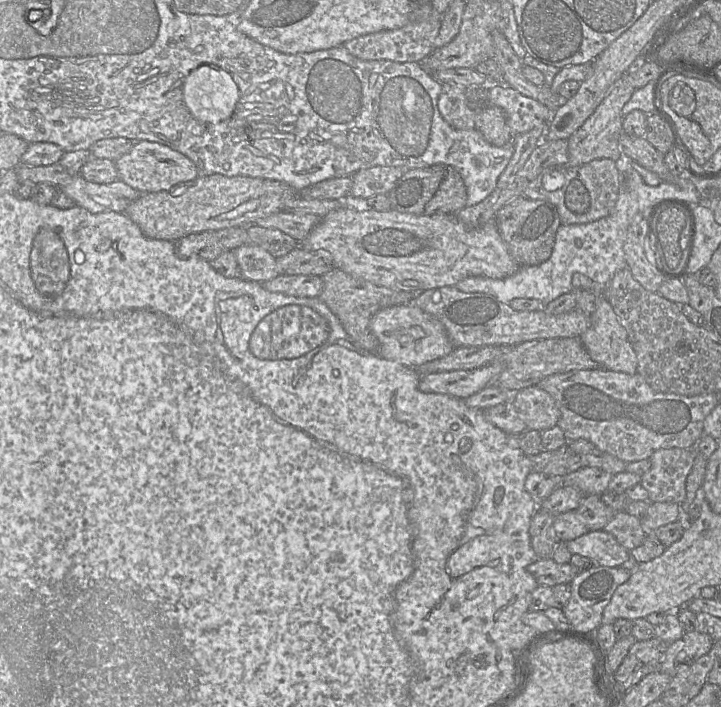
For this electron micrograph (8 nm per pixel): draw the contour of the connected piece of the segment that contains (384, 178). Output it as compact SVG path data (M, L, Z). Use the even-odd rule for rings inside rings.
M375 166L352 175L350 195L356 200L366 200L379 194L388 194L398 179L409 169L393 166Z

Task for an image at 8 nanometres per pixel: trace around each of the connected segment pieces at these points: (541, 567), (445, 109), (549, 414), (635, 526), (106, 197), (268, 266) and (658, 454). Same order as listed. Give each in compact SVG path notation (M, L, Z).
M552 558L537 559L527 567L527 570L536 579L538 585L550 587L570 584L578 574L570 562L559 564Z
M442 83L438 109L443 119L457 130L475 129L477 112L488 105L496 106L503 110L511 133L511 140L529 132L540 124L550 124L554 112L537 100L522 95L505 83L492 83L481 87L465 87L455 83Z
M538 385L515 392L511 400L527 429L543 432L557 425L560 419L555 399Z
M626 511L616 512L604 530L612 534L628 551L640 546L647 535L642 521Z
M80 175L57 186L70 197L75 205L91 213L105 211L124 212L142 193L120 179L108 184L87 181Z
M245 244L233 251L241 268L241 278L263 283L280 275L277 258L260 246Z
M659 449L650 456L651 467L641 476L650 503L681 503L686 497L686 480L695 460L694 449Z

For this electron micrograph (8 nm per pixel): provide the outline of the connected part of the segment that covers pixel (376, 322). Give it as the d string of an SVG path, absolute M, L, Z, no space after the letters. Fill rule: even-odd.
M414 304L380 310L371 318L370 328L380 343L375 354L414 369L446 356L455 349L442 323Z

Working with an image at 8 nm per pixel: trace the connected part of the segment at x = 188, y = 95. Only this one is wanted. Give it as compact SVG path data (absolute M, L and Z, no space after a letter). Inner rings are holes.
M201 65L185 78L183 98L196 119L217 124L232 116L240 92L230 73Z

